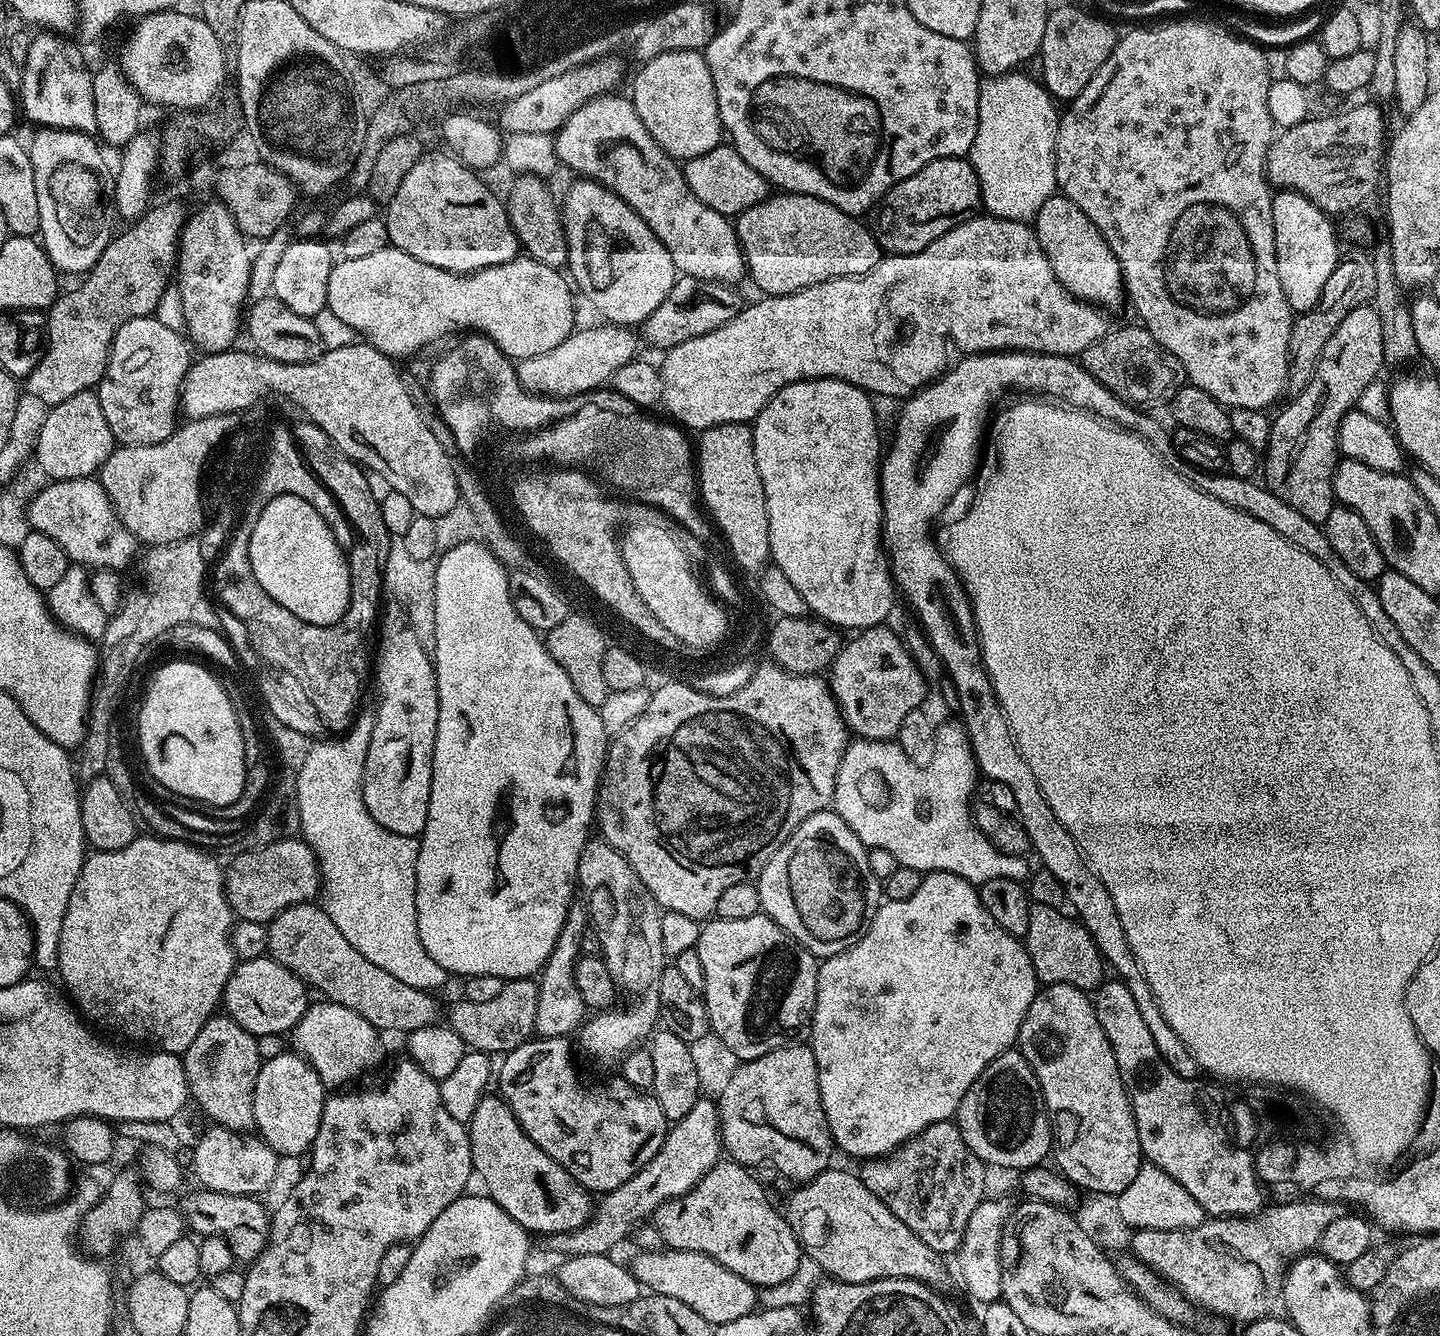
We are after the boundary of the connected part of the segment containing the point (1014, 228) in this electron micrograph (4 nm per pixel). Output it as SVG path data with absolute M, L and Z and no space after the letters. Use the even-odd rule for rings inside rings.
M987 214L973 215L971 220L964 220L958 226L954 226L946 234L942 234L930 246L918 250L909 256L885 255L874 266L874 270L867 272L865 276L843 276L826 282L818 282L809 288L798 290L794 294L785 296L764 296L756 298L752 305L741 307L740 313L726 326L718 330L710 330L710 334L702 334L702 338L690 338L690 342L682 342L678 346L667 349L663 353L664 364L659 365L660 370L660 400L664 408L669 412L671 419L677 425L685 429L703 430L713 428L719 424L748 424L755 421L757 414L774 398L778 389L790 386L799 380L845 380L854 386L864 389L873 397L900 396L907 398L913 392L927 388L933 380L939 380L950 367L948 352L956 351L956 354L971 354L973 352L1041 352L1042 354L1054 354L1055 356L1079 357L1086 350L1086 346L1094 346L1098 338L1102 338L1109 332L1110 323L1103 311L1094 304L1088 304L1076 296L1071 296L1058 282L1042 246L1038 242L1035 231L1025 221L1003 220L997 216Z

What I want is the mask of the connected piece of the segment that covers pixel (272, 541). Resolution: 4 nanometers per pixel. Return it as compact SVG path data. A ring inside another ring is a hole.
M297 496L276 497L253 520L251 530L250 566L258 586L274 602L314 626L330 626L346 614L350 602L348 558L341 541L310 502Z

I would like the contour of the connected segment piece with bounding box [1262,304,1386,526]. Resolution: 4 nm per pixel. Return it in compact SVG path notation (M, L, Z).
M1368 304L1350 310L1338 330L1330 334L1326 350L1318 358L1314 378L1272 420L1266 455L1262 460L1263 483L1282 502L1294 506L1298 514L1310 518L1310 522L1323 526L1330 518L1330 510L1337 507L1332 475L1338 463L1338 430L1342 418L1361 403L1360 395L1371 386L1385 367L1382 344L1381 319Z

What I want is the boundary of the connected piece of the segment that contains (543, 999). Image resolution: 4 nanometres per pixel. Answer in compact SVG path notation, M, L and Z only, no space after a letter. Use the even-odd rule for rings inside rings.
M580 902L572 903L566 914L566 922L562 926L562 934L558 934L558 942L554 942L554 950L550 954L550 958L538 973L540 990L538 992L536 1032L541 1037L567 1037L568 1032L575 1033L585 1019L586 1005L582 994L578 994L578 982L574 982L574 970L577 960L582 955L582 934L589 931L589 928L587 907Z

